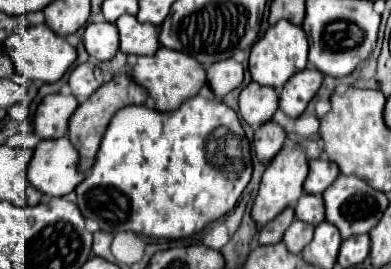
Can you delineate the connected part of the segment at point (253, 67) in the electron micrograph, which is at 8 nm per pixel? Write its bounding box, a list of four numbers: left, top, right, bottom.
[249,20,309,90]

